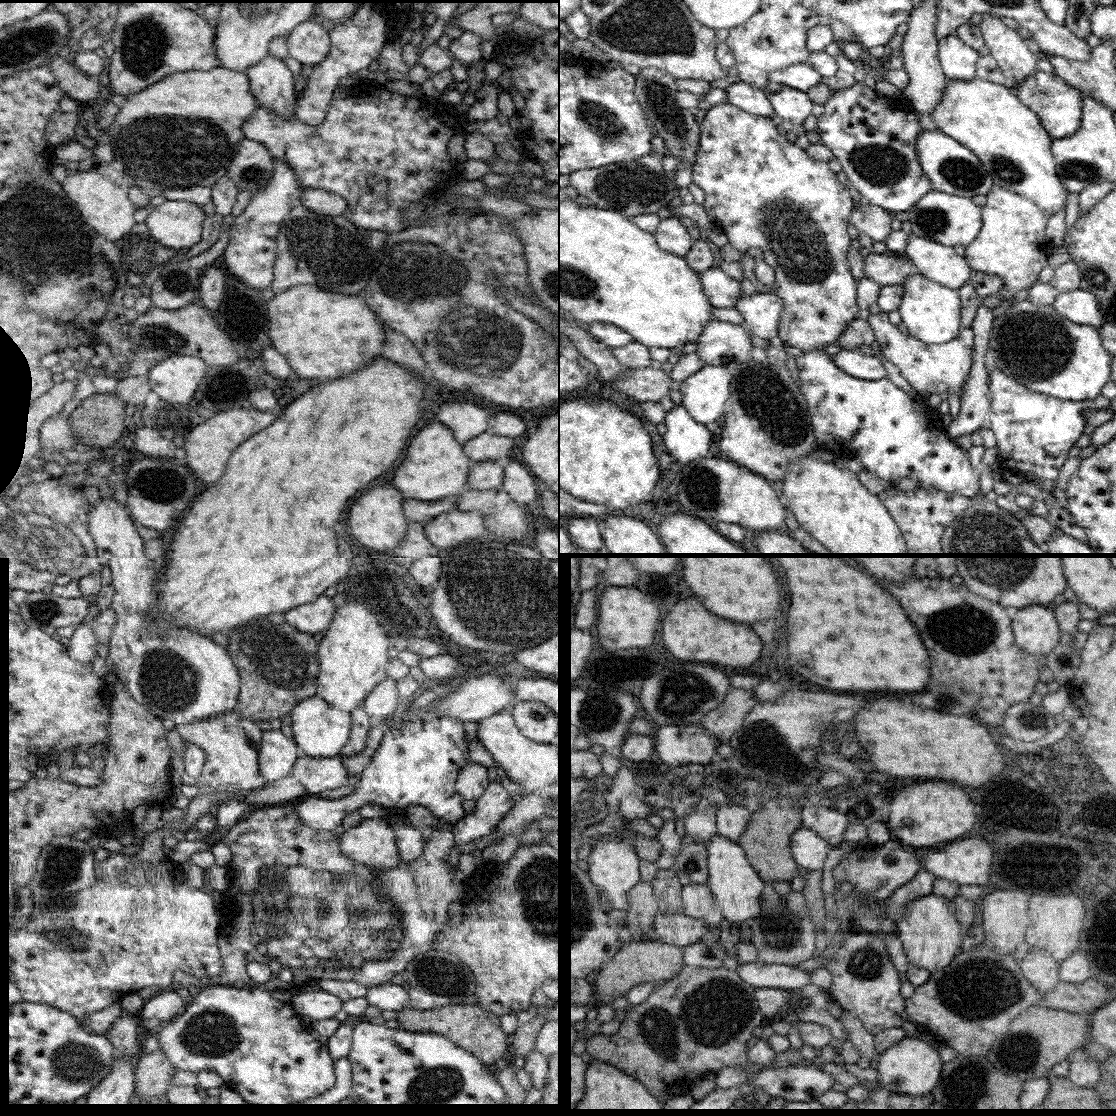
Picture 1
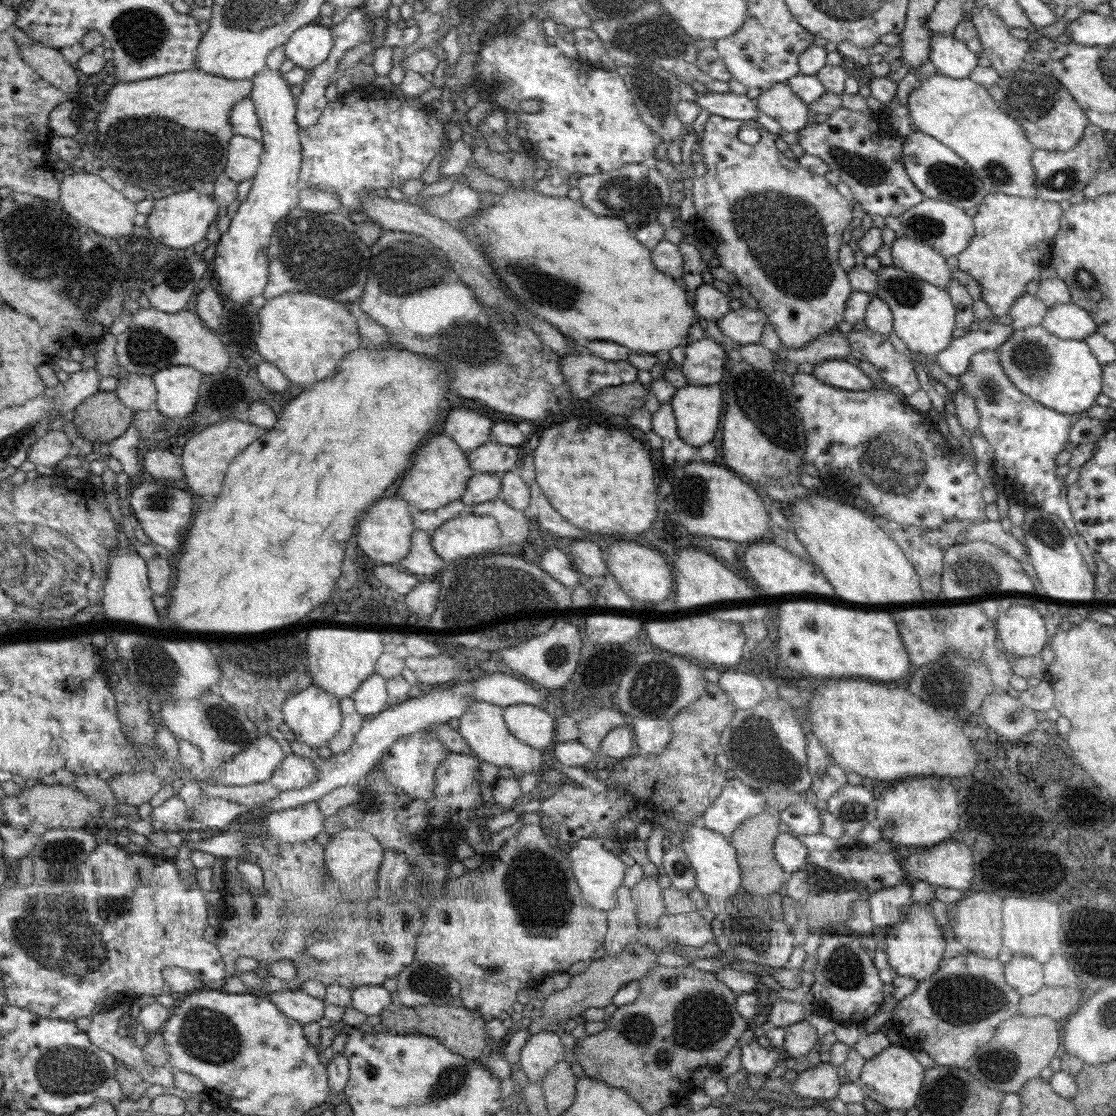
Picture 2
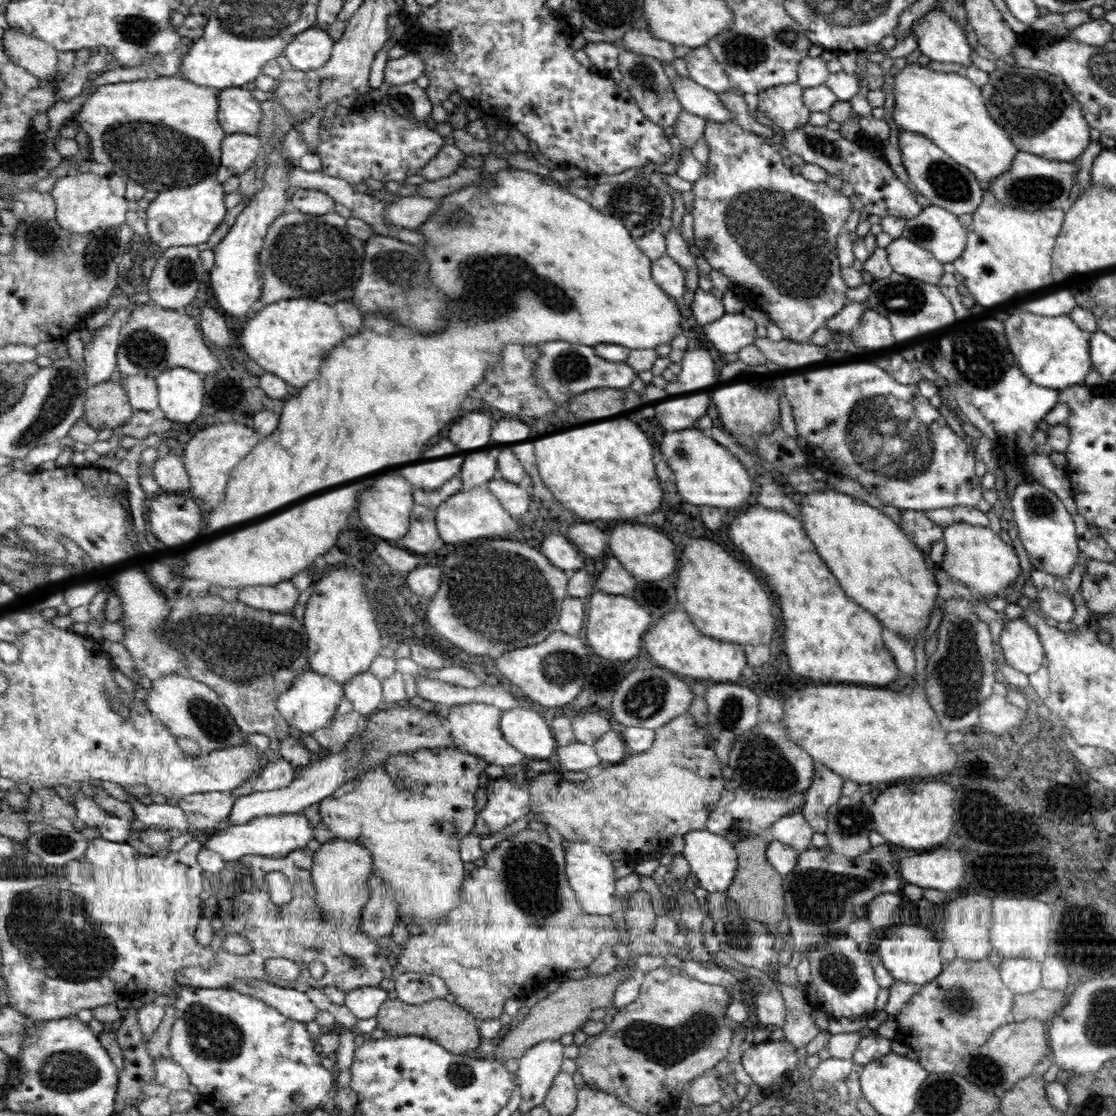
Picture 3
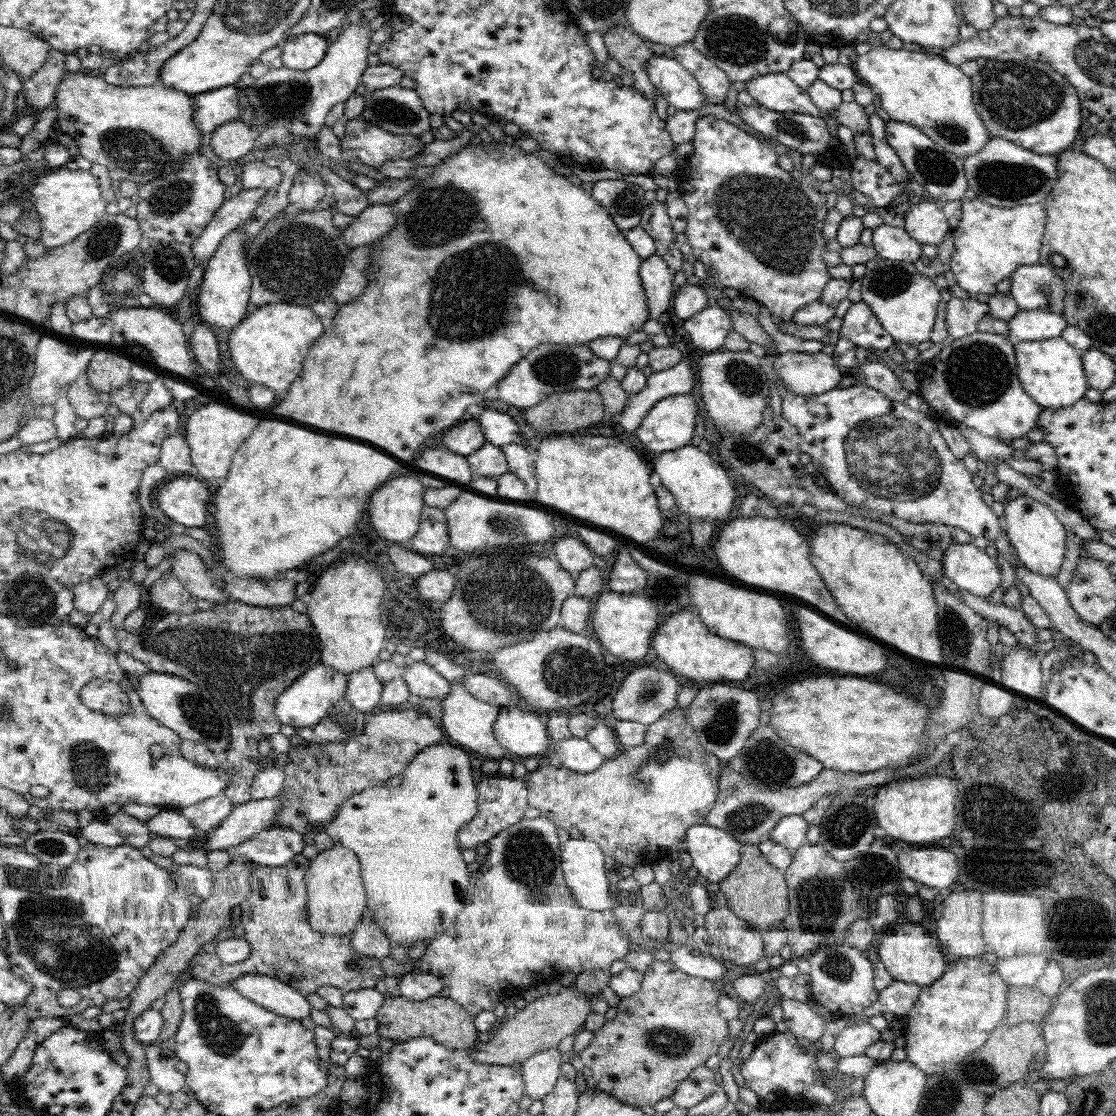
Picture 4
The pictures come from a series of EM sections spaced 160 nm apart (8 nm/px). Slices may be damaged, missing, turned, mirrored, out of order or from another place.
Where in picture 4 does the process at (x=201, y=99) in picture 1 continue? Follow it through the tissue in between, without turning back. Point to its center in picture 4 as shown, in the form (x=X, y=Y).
(x=137, y=133)

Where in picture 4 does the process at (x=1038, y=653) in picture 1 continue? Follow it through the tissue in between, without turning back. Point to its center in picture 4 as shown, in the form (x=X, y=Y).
(x=1021, y=678)

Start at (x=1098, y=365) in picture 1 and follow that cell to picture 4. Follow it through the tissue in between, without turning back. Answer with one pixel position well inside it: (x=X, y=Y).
(x=1052, y=372)

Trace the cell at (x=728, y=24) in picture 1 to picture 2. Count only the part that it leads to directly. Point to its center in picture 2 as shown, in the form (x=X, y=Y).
(x=705, y=7)

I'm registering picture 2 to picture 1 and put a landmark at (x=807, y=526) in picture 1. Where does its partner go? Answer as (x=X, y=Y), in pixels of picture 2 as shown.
(x=807, y=548)

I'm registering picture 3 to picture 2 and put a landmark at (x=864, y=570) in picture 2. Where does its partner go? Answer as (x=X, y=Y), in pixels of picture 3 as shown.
(x=860, y=545)

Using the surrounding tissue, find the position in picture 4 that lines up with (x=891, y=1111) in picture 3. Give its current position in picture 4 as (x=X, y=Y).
(x=893, y=1109)

